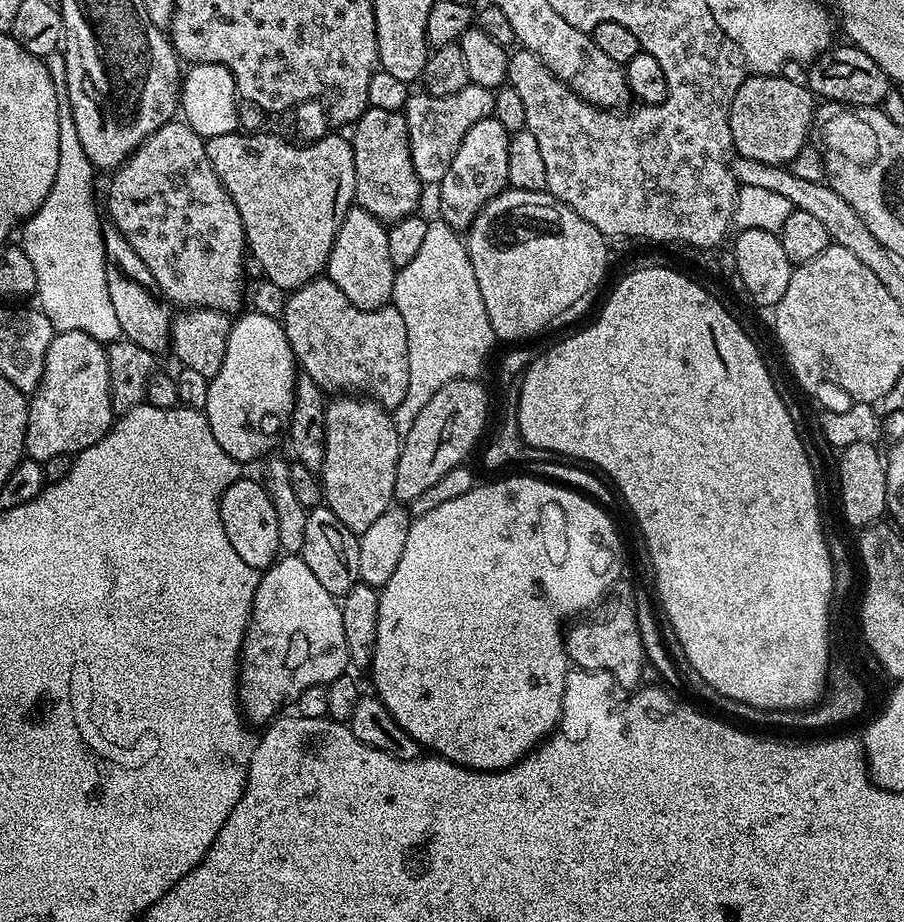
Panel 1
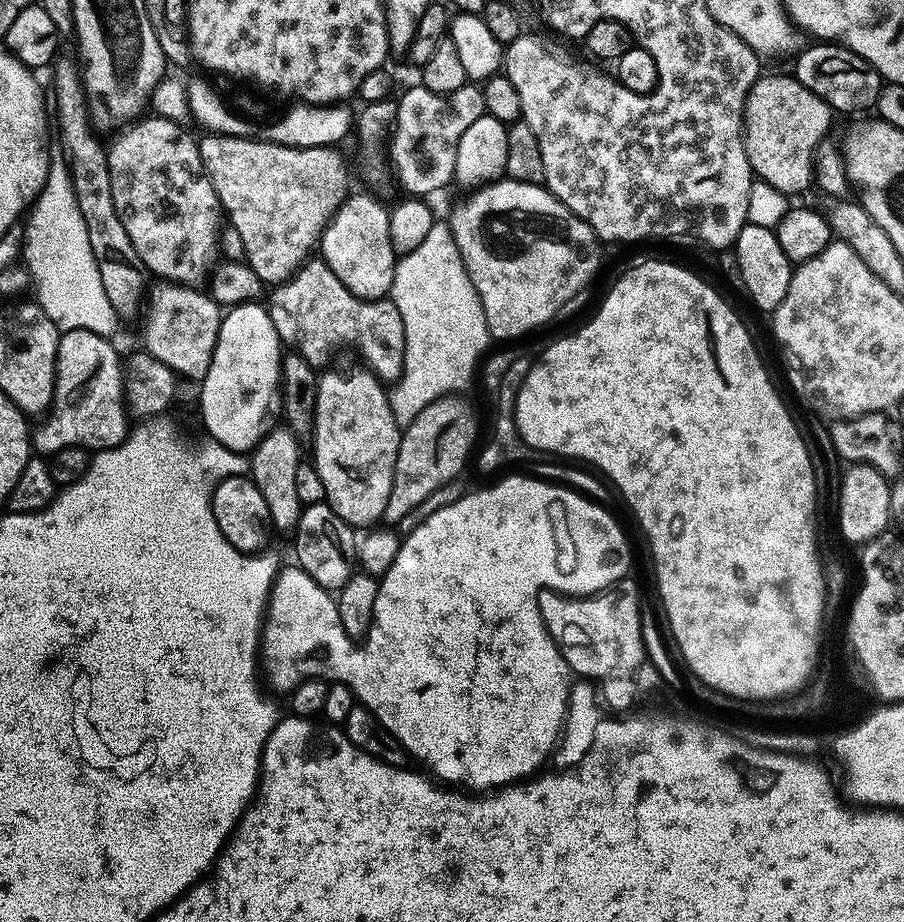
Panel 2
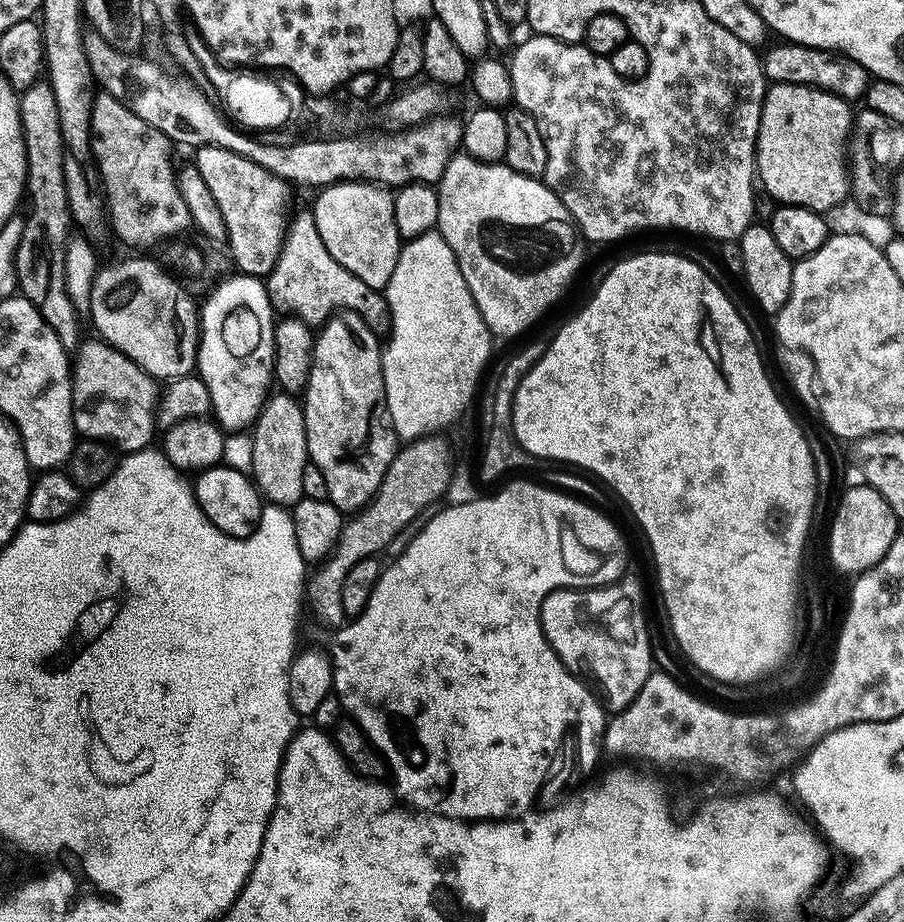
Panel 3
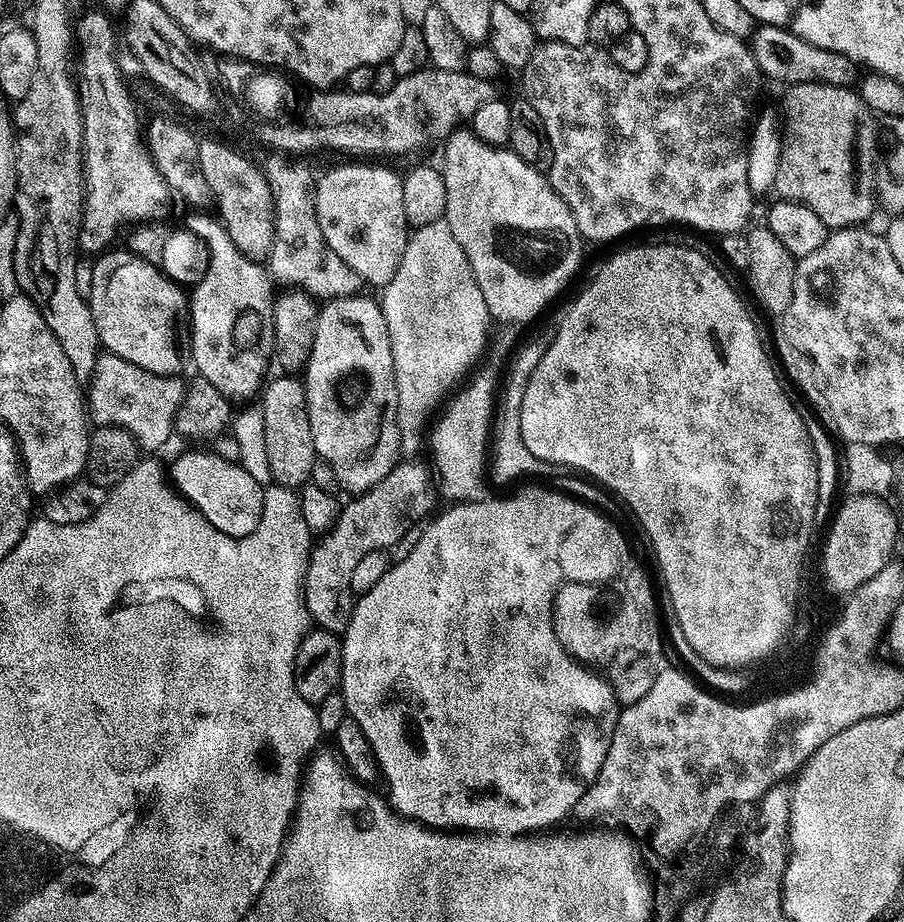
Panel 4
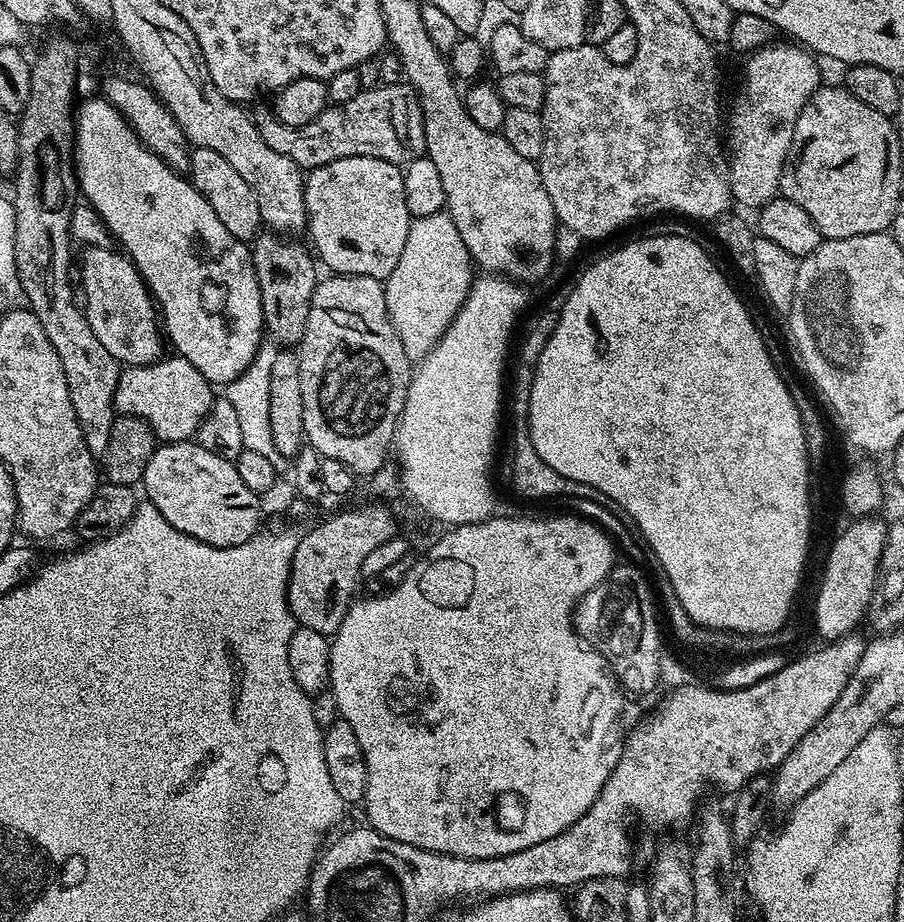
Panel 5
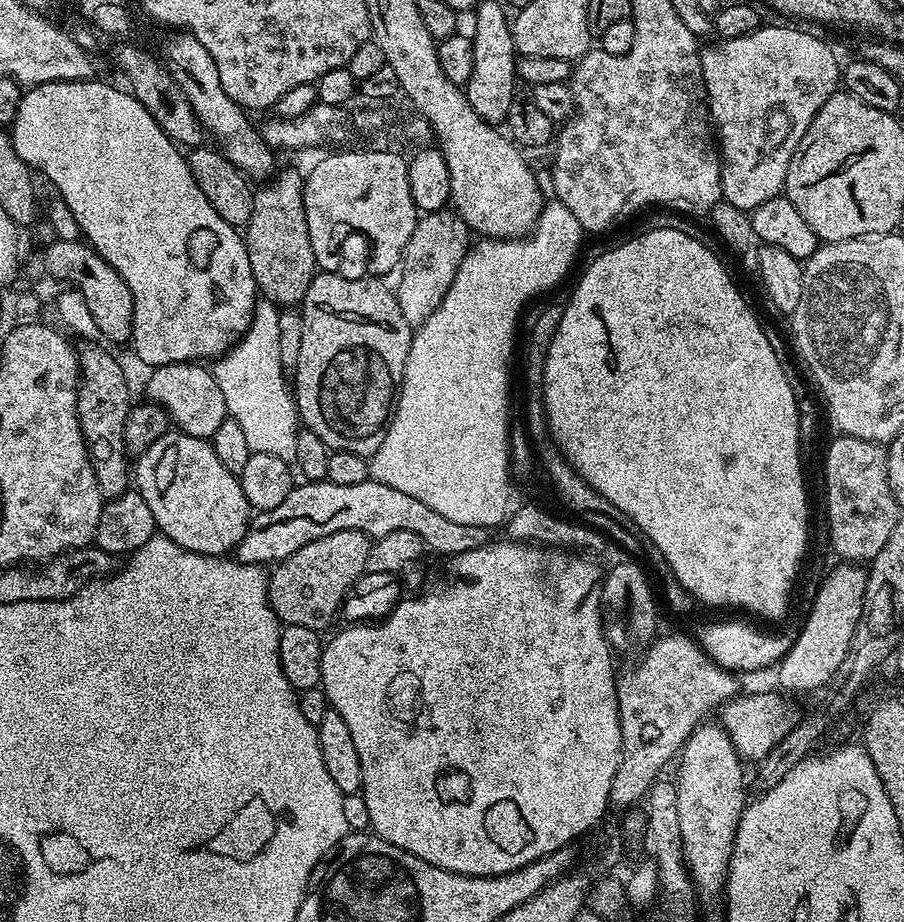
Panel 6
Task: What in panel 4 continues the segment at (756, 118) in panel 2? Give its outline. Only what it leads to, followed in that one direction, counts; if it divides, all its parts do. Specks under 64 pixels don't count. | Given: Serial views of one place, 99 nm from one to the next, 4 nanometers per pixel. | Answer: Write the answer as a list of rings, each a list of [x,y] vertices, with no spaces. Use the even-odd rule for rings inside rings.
[[[793,84],[787,89],[782,116],[782,139],[780,161],[774,192],[779,199],[793,200],[802,206],[810,206],[818,218],[830,230],[863,225],[877,211],[876,188],[872,179],[877,179],[876,128],[870,121],[860,119],[866,116],[866,109],[860,101],[859,91],[839,88],[829,84]]]

